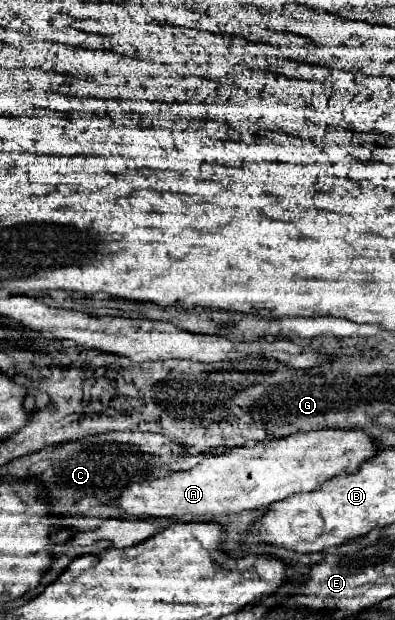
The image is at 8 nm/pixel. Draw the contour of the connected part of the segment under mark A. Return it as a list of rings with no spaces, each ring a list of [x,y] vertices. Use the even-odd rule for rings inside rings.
[[[320,429],[294,433],[270,443],[256,443],[254,447],[242,445],[224,453],[204,453],[206,457],[188,471],[128,485],[110,505],[120,509],[122,519],[178,519],[182,515],[216,517],[262,509],[290,495],[318,489],[324,481],[340,473],[354,473],[376,451],[374,439],[364,431]]]

